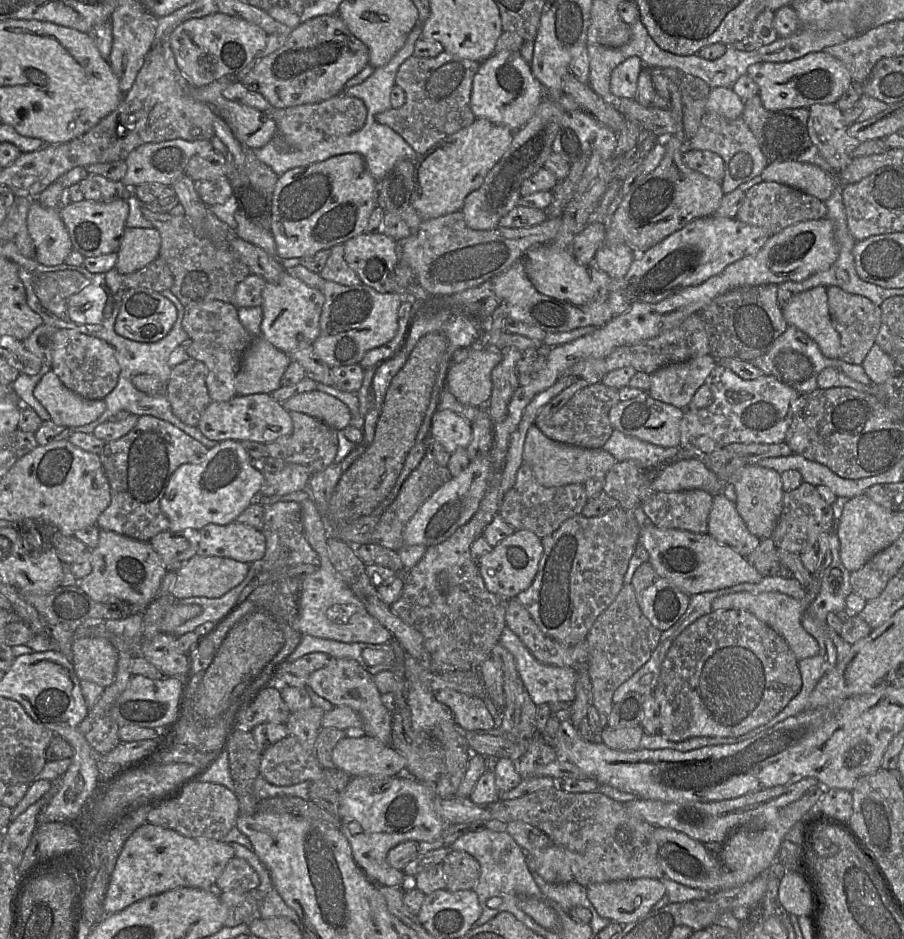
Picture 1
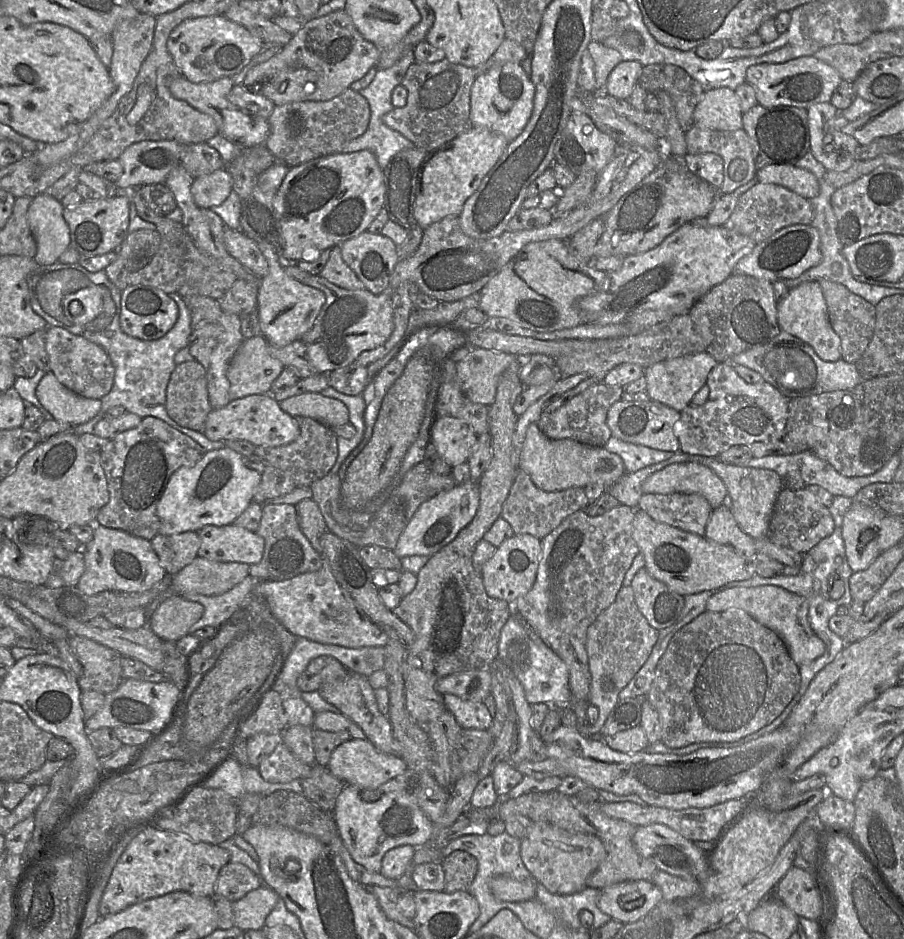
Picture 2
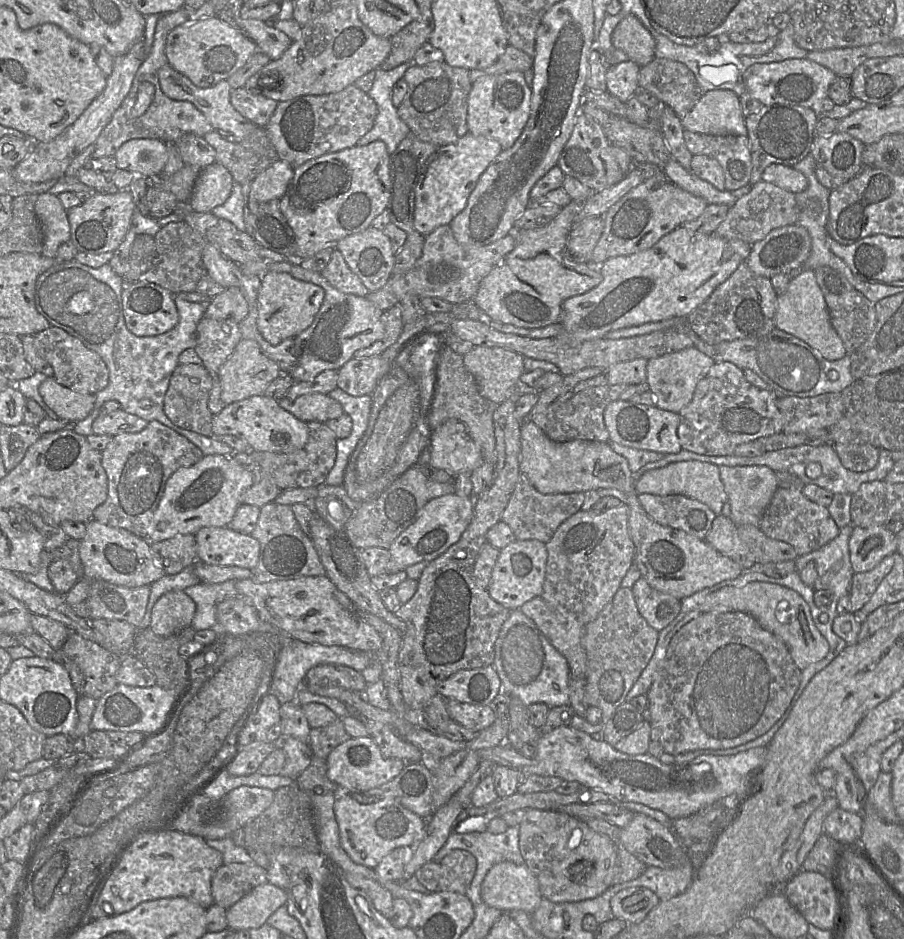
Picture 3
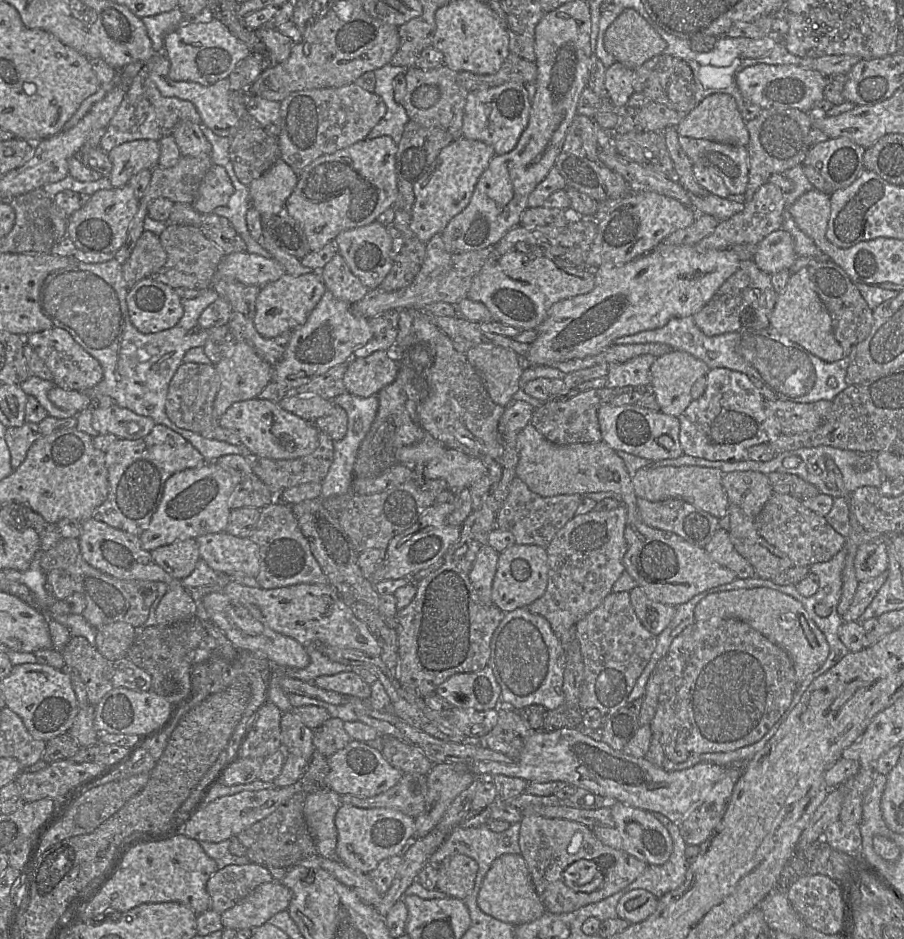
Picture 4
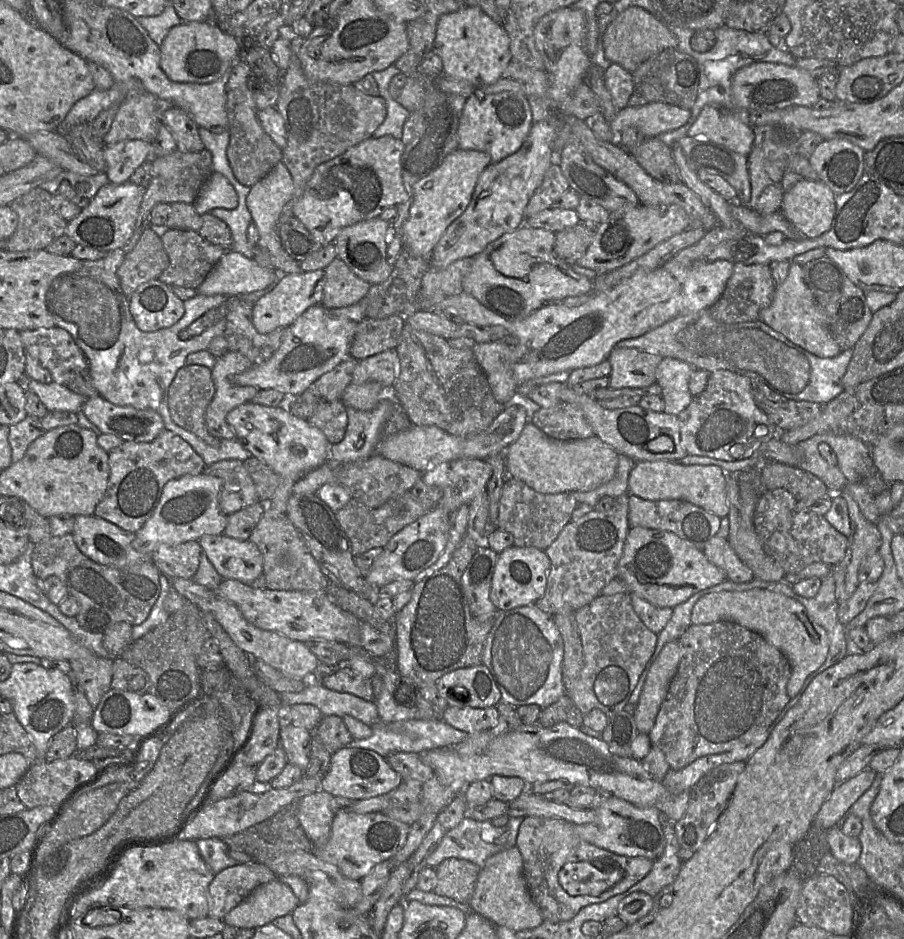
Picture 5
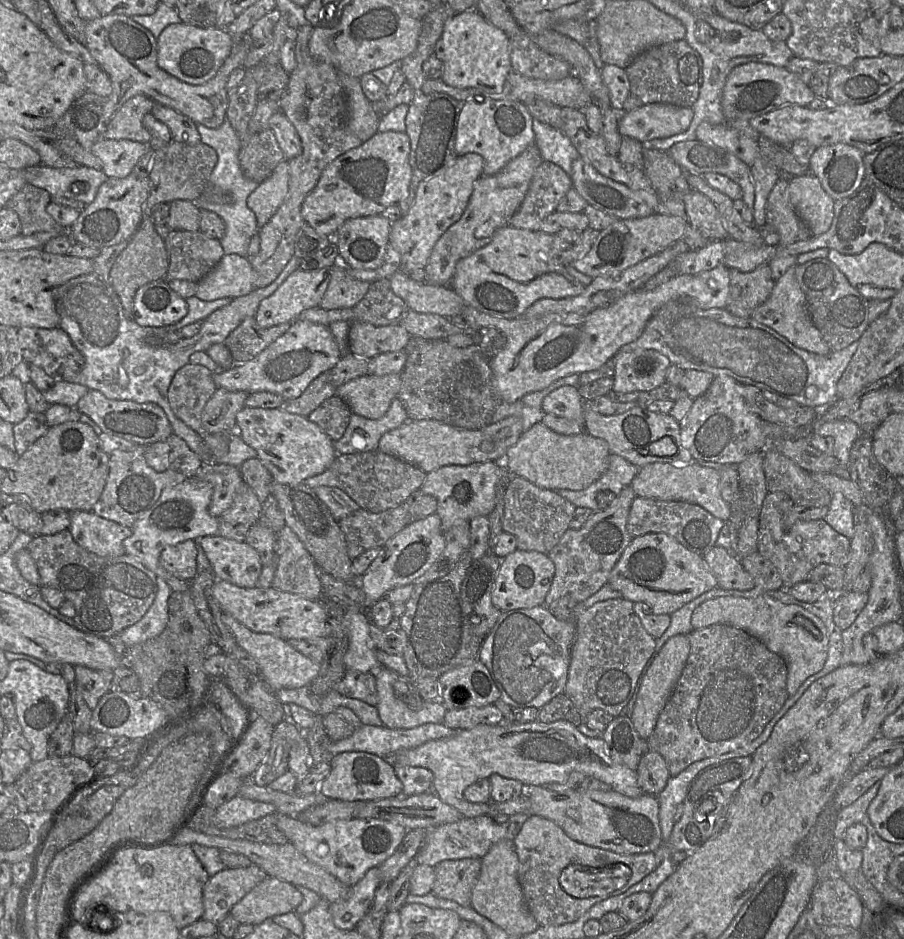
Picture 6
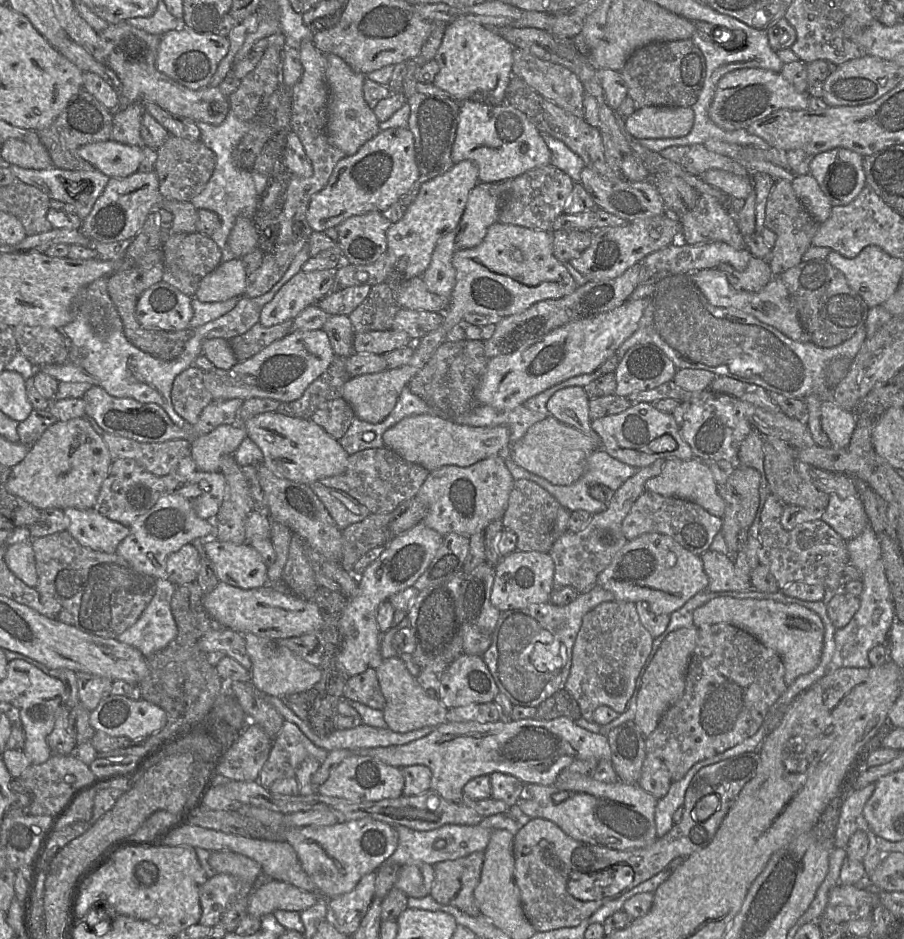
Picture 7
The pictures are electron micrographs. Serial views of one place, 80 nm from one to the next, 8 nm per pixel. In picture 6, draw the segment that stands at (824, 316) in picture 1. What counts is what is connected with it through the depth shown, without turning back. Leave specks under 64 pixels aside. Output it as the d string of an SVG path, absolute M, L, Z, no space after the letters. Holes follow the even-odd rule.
M796 265L775 281L770 296L753 311L751 317L774 329L798 348L818 355L828 355L832 351L811 320L806 296L796 278Z

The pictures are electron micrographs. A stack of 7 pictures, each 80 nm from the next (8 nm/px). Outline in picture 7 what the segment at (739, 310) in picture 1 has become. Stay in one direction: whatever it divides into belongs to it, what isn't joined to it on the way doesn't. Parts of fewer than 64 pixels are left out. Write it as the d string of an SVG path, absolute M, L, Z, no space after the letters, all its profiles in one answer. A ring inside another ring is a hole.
M751 257L744 271L737 271L728 264L721 264L718 268L728 278L730 285L741 291L758 292L773 278L768 261Z

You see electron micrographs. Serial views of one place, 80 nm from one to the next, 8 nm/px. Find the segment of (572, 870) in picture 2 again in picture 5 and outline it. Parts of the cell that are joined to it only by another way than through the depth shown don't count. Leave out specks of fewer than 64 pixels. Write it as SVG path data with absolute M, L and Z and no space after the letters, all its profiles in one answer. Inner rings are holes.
M526 816L519 827L516 845L523 859L523 875L526 887L532 901L539 907L543 920L549 922L568 921L583 907L604 902L627 891L650 872L654 862L654 860L645 857L628 857L597 847L580 838L574 831L575 825L563 819ZM598 859L603 859L604 871L615 866L623 868L624 877L622 880L598 896L569 895L558 880L561 868L568 862L592 862Z

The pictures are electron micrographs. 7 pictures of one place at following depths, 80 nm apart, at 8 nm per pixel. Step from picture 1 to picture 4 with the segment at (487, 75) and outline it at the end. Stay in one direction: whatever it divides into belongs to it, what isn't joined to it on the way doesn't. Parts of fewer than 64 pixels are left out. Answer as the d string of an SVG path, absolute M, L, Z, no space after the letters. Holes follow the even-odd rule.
M506 82L496 87L478 88L468 93L463 115L462 137L493 147L495 155L512 151L527 127L530 99L523 83Z

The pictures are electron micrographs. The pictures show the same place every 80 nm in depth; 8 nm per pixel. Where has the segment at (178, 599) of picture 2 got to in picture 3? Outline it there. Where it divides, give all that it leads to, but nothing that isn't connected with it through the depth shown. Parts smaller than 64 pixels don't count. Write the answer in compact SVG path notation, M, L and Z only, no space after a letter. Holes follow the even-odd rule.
M184 590L166 592L154 605L149 628L159 636L172 636L191 626L196 604Z

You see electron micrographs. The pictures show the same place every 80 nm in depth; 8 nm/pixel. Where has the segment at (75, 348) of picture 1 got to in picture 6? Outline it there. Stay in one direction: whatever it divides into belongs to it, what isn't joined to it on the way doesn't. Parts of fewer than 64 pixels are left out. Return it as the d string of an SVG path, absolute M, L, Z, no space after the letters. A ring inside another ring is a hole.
M22 327L18 328L17 333L24 361L58 378L59 369L73 351L69 335L59 327Z

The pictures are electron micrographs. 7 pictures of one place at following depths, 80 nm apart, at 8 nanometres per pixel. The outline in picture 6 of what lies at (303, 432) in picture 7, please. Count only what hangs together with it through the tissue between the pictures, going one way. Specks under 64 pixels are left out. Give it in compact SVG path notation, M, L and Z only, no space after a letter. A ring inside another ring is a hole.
M243 407L236 414L236 430L242 440L256 450L257 457L277 483L298 485L324 472L338 453L333 440L308 417L278 408Z

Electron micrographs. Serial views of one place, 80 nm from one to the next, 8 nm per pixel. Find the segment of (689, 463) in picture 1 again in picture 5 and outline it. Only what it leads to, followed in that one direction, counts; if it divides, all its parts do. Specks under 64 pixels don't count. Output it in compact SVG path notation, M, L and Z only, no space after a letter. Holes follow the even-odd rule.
M666 461L636 462L628 479L628 493L644 500L683 500L720 518L728 517L726 473L715 465L684 465Z

